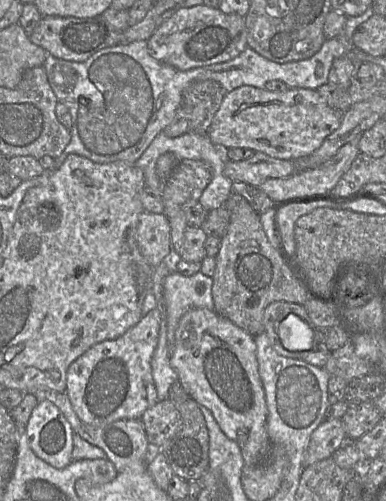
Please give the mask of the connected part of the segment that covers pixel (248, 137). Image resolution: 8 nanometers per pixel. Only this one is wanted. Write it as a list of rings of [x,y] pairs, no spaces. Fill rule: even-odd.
[[[243,85],[225,94],[207,135],[219,148],[248,148],[282,160],[306,159],[340,126],[342,115],[313,89],[272,92]]]

